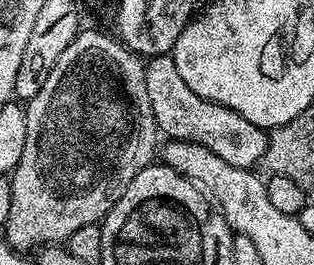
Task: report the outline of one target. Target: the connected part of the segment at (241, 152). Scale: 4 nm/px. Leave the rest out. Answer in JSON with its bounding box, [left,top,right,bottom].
[145,54,269,168]

